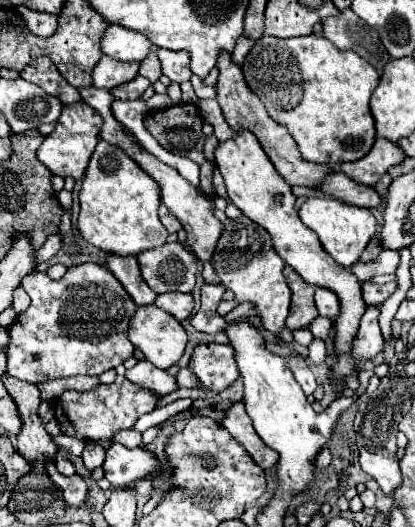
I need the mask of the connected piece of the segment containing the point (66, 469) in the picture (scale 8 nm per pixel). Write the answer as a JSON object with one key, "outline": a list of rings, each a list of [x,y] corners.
{"outline":[[[58,451],[56,457],[54,457],[54,463],[56,463],[56,467],[58,467],[58,471],[60,471],[62,475],[74,475],[74,465],[70,463],[70,459],[68,459],[66,453]]]}

